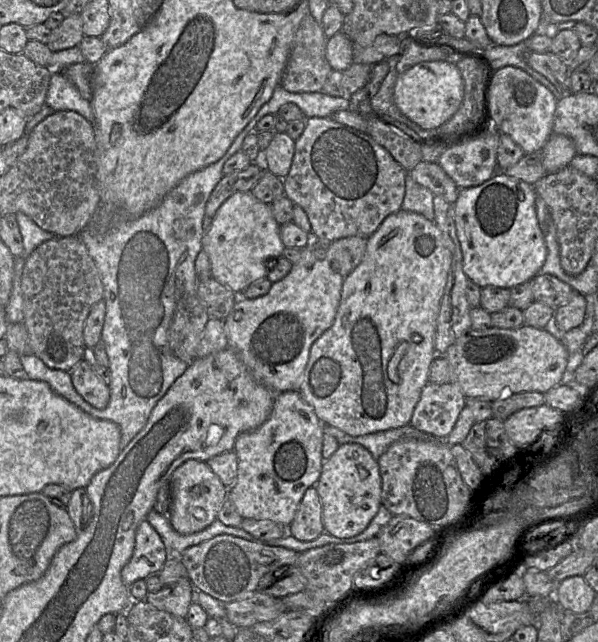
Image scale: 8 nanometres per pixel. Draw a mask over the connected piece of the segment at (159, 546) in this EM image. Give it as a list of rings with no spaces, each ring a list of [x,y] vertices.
[[[146,520],[139,524],[131,559],[121,571],[123,583],[130,588],[139,580],[158,574],[171,556],[158,532]]]

